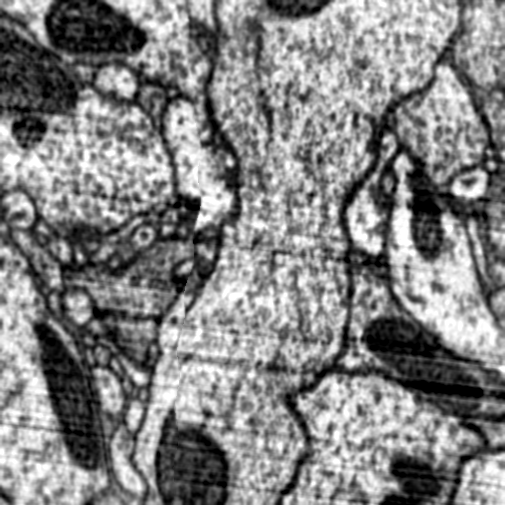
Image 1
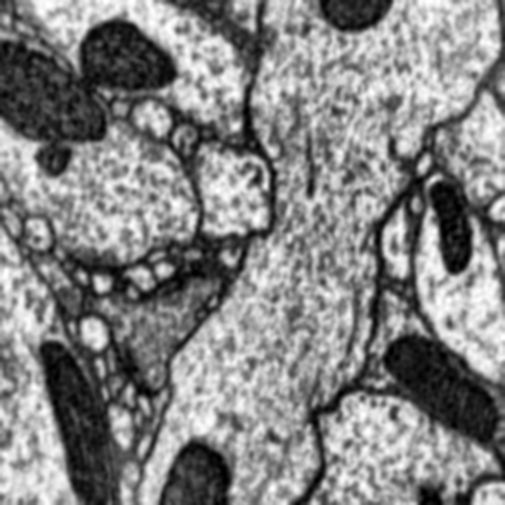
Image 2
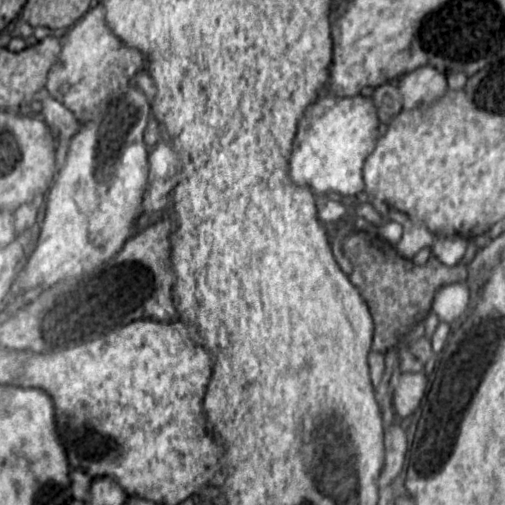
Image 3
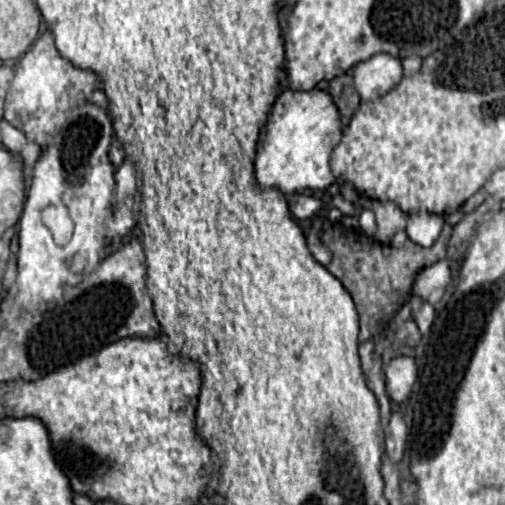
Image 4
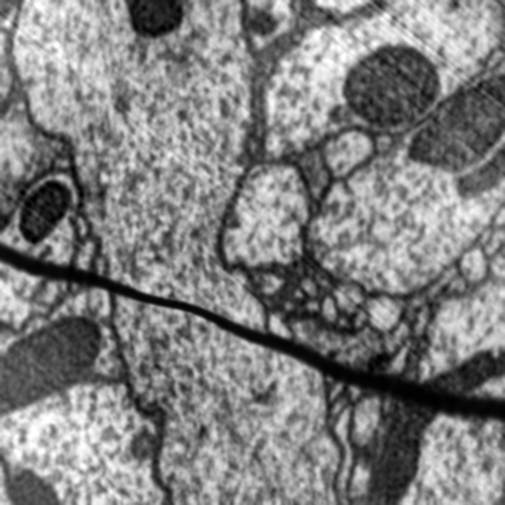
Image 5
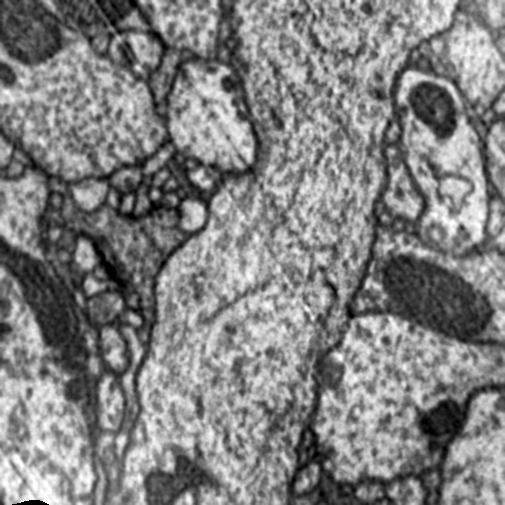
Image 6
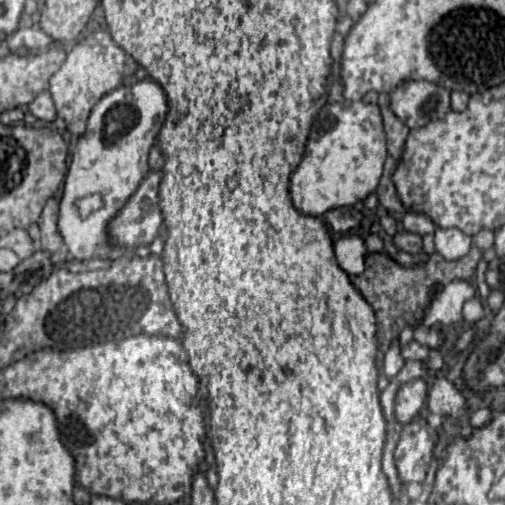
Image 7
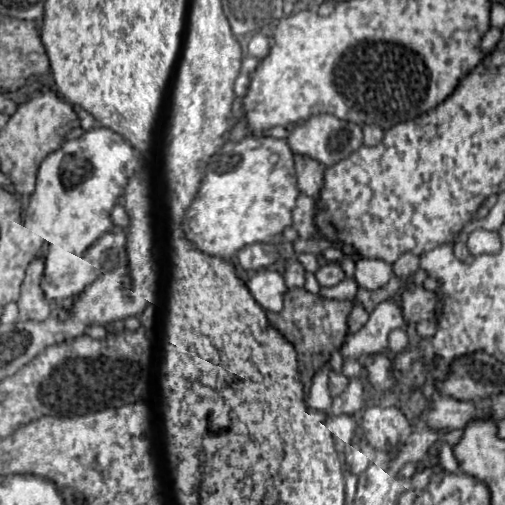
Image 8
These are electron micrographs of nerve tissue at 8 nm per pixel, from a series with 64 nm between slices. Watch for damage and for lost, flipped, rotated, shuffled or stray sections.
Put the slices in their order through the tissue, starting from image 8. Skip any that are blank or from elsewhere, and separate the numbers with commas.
8, 7, 6, 5, 4, 3, 2, 1

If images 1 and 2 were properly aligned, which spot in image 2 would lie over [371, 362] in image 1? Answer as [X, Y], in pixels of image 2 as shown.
[389, 381]

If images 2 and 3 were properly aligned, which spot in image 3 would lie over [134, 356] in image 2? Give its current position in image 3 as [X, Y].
[407, 321]

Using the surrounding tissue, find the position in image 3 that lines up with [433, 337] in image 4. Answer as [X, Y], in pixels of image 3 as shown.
[445, 356]

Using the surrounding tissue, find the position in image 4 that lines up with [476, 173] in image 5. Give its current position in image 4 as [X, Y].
[504, 96]

